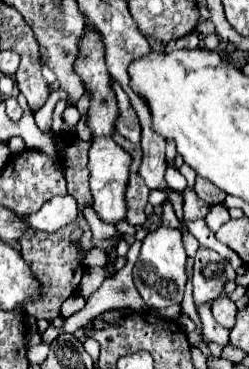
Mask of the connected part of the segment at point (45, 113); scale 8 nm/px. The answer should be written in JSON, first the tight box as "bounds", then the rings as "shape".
{"bounds":[35,90,67,132],"shape":[[[55,90],[43,108],[39,108],[39,112],[35,112],[35,122],[37,126],[41,126],[43,132],[51,132],[51,112],[55,108],[55,104],[59,101],[59,98],[67,98],[67,94],[63,90]]]}

